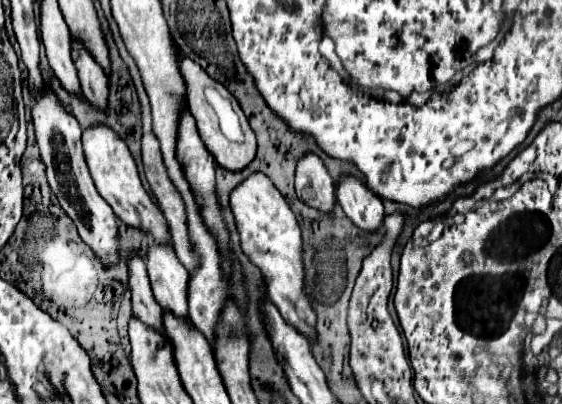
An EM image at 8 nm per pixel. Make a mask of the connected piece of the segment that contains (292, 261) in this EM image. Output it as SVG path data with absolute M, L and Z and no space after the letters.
M252 172L236 188L232 188L230 210L234 214L236 228L240 234L240 248L250 258L250 262L260 268L268 286L268 298L278 306L278 310L282 312L282 316L286 316L290 324L294 324L302 334L312 338L316 314L310 310L310 302L302 292L302 238L290 206L262 172Z

